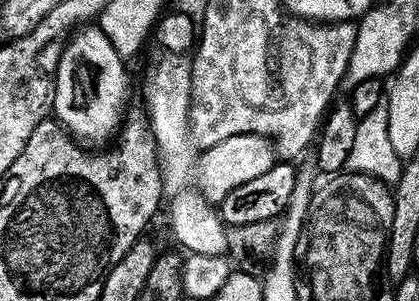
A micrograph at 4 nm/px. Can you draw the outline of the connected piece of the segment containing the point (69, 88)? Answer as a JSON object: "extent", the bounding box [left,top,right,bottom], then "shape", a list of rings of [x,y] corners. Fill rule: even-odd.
{"extent":[53,24,127,144],"shape":[[[87,24],[72,33],[67,40],[67,45],[63,47],[61,60],[57,64],[53,95],[54,117],[68,134],[84,143],[95,144],[91,142],[103,142],[111,133],[112,137],[120,129],[121,119],[125,114],[123,105],[127,102],[127,86],[123,83],[123,66],[125,66],[124,58],[119,55],[117,48],[113,48],[113,44],[109,44],[109,36],[105,36],[105,32],[101,32],[98,25]]]}

